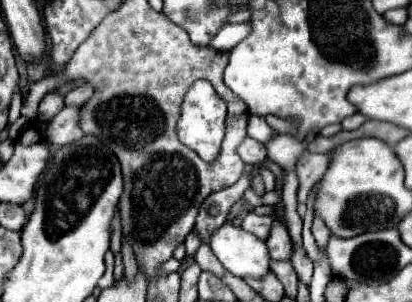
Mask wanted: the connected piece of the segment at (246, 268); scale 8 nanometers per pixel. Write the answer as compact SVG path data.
M225 222L213 232L209 246L223 268L237 278L261 280L269 272L271 258L265 242L237 224Z

